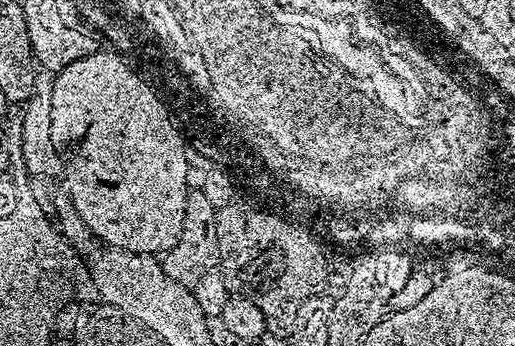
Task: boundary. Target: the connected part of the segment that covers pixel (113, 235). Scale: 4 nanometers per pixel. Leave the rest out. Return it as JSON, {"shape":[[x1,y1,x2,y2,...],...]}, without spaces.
{"shape":[[98,50,93,55,67,66,62,72,56,73,51,94,51,139,55,141,55,150,59,150,62,160,65,162,63,181,65,180,66,186,69,187,67,189,68,198,75,206,79,218,83,218,85,225,110,248,121,248,124,252,164,254,177,244,177,239,180,238,187,223,187,198,191,191,189,186,191,164,189,164,190,153,187,151,187,140,182,129,175,123,171,112,171,117,169,117,169,112,165,109,166,101,161,101,157,97,156,90,148,84,150,81,136,68,137,73,128,59,122,58,112,51,106,51]]}

